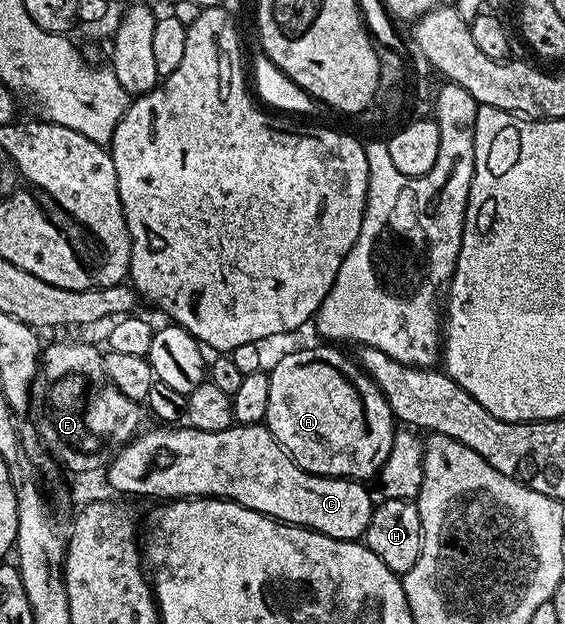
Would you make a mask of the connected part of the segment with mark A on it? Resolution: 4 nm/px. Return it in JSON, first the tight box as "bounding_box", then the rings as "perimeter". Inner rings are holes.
{"bounding_box":[264,346,395,482],"perimeter":[[[329,346],[333,348],[301,348],[298,352],[289,352],[286,356],[281,356],[277,361],[274,362],[273,368],[270,367],[268,369],[269,381],[271,382],[271,391],[269,391],[269,395],[267,397],[267,414],[264,418],[264,425],[268,428],[270,434],[277,439],[278,442],[281,443],[281,448],[286,452],[286,454],[291,457],[291,459],[299,465],[303,470],[307,470],[311,474],[315,474],[316,476],[338,476],[340,480],[359,480],[362,482],[369,482],[369,479],[376,477],[382,466],[387,462],[387,454],[389,453],[389,448],[393,445],[393,438],[395,435],[395,421],[393,419],[393,411],[391,410],[391,406],[387,406],[387,398],[383,398],[383,394],[381,393],[381,387],[378,386],[376,382],[371,379],[364,370],[361,369],[361,365],[357,363],[356,359],[352,355],[348,356],[345,352],[340,352],[340,347],[337,346]]]}

